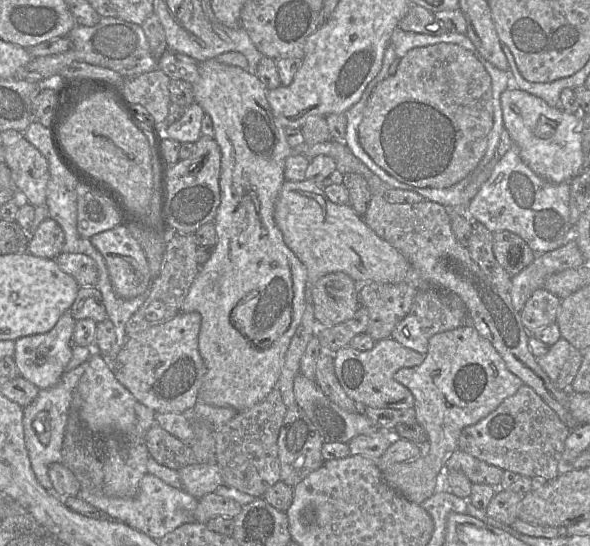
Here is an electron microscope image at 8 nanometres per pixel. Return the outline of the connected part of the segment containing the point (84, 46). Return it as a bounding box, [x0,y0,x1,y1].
[67,17,158,78]

